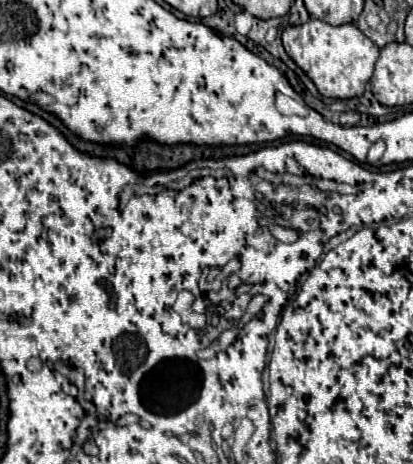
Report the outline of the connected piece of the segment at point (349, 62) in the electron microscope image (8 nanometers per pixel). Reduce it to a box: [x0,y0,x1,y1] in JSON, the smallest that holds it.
[283,19,379,99]

